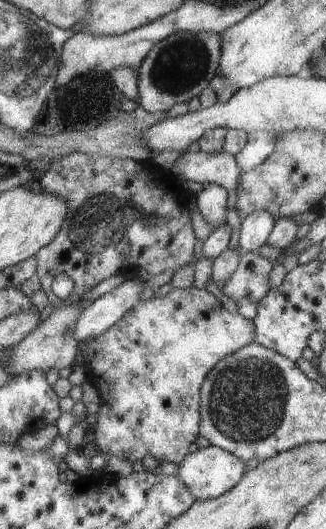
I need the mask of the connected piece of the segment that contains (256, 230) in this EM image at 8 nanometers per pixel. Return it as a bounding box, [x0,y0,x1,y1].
[238,210,276,252]

